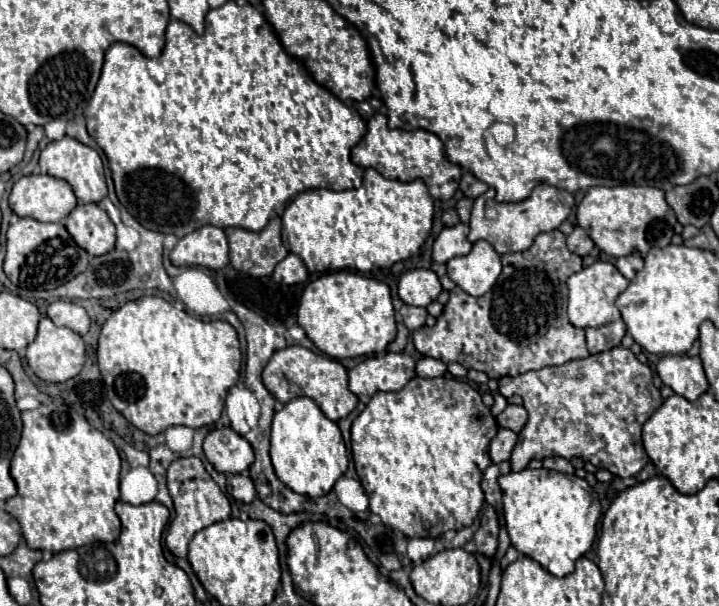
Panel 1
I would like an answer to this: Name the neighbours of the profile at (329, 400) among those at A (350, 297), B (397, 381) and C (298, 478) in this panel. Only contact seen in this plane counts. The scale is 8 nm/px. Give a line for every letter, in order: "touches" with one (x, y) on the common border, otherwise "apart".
A: touches (331, 357)
B: touches (347, 386)
C: touches (315, 404)

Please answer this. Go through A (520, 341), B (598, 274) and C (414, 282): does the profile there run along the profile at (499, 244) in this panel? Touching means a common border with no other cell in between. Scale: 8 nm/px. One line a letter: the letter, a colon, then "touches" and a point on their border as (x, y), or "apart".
A: touches (532, 244)
B: apart
C: apart

